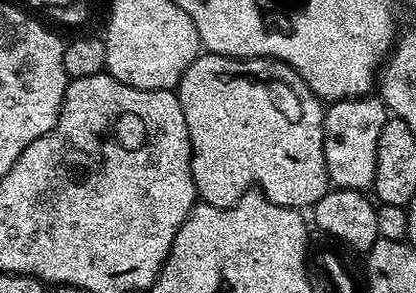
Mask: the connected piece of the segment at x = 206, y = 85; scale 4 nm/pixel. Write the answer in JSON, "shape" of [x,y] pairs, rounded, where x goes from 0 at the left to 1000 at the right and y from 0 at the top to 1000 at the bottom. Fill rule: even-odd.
{"shape":[[[486,174],[452,229],[452,242],[442,242],[423,314],[433,338],[433,365],[442,379],[442,420],[452,420],[462,512],[457,539],[462,611],[476,645],[478,676],[493,696],[546,713],[567,696],[601,645],[618,638],[654,693],[726,720],[733,717],[733,700],[736,710],[752,706],[796,642],[793,601],[784,594],[784,560],[779,556],[779,433],[774,430],[779,358],[767,331],[745,307],[740,283],[731,283],[731,270],[721,270],[721,256],[702,225],[688,222],[678,208],[656,208],[649,195],[541,195],[526,181]]]}

